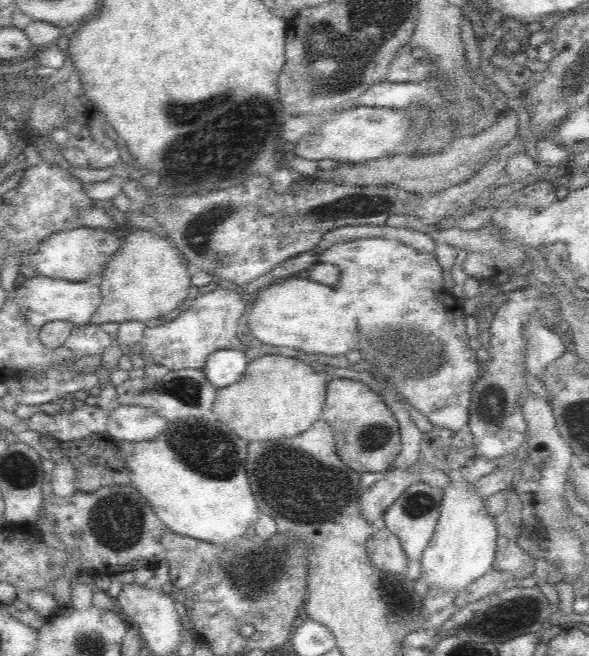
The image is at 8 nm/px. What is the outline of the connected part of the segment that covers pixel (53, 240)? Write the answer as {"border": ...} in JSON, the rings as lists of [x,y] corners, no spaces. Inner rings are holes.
{"border":[[[80,224],[70,230],[62,230],[42,242],[38,249],[30,254],[29,266],[36,274],[48,278],[62,278],[72,282],[84,282],[90,274],[100,274],[114,252],[121,248],[122,240],[116,238],[114,229],[90,228]]]}

